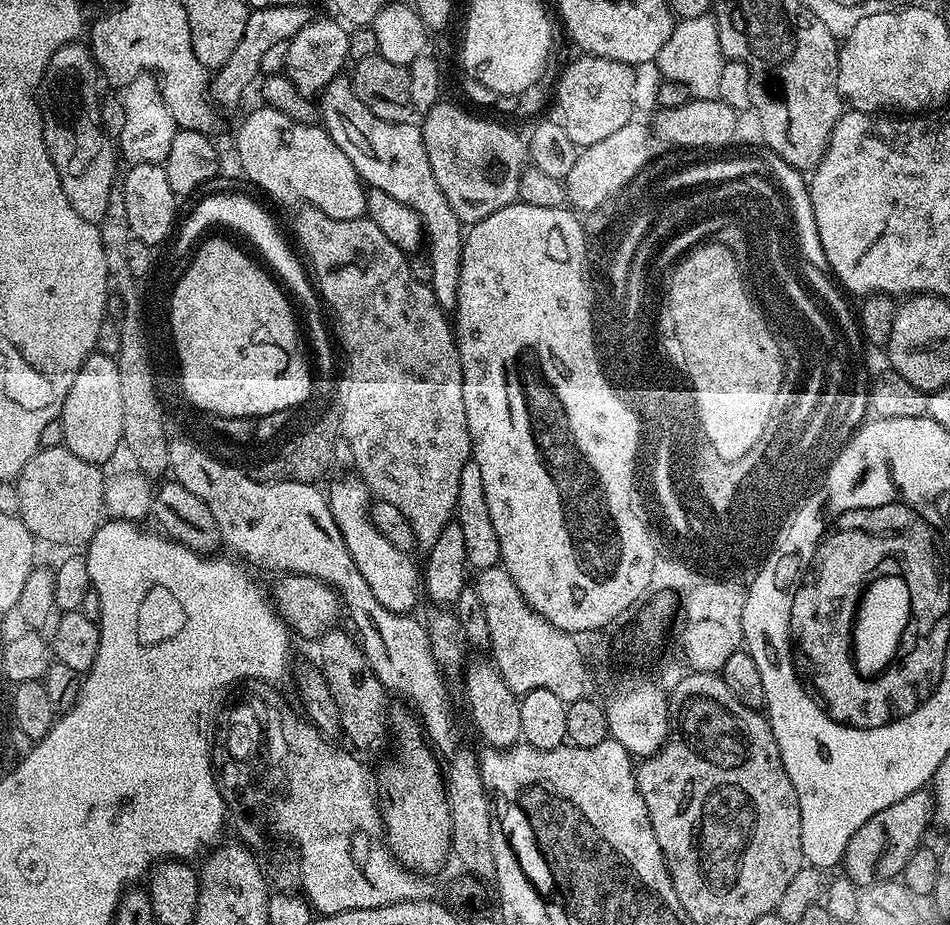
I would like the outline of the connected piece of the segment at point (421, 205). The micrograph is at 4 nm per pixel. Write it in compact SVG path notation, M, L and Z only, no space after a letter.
M347 75L337 76L318 97L318 116L324 127L334 138L338 150L350 158L354 170L368 188L377 188L390 198L398 198L410 210L419 214L424 224L428 264L432 267L430 287L438 306L445 310L455 309L458 302L458 278L464 249L465 229L460 219L450 210L446 194L434 182L434 170L430 170L430 158L426 158L424 133L415 123L395 124L386 122L374 114L356 97L351 79Z

